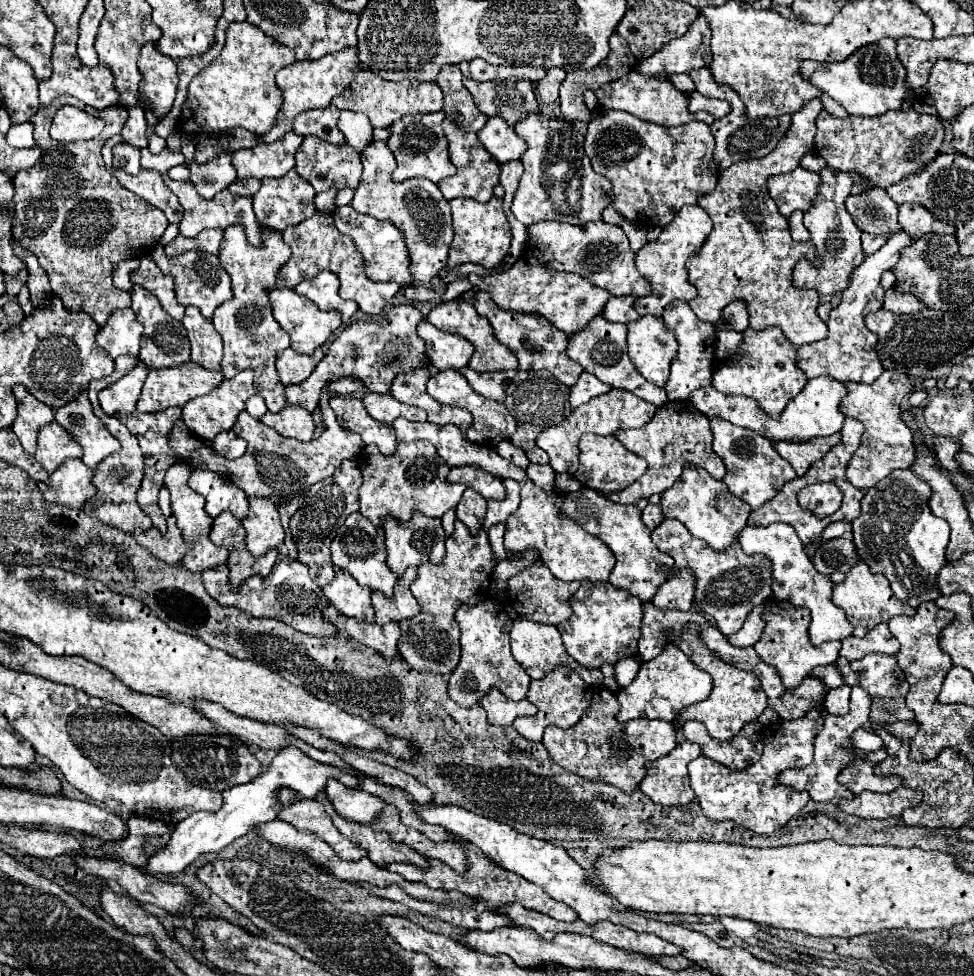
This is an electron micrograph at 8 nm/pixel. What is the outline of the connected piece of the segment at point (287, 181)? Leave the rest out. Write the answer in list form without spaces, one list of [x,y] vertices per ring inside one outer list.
[[[290,170],[282,178],[264,178],[260,190],[254,194],[252,200],[254,200],[254,212],[256,212],[258,222],[266,228],[274,228],[274,230],[282,232],[284,228],[300,224],[308,216],[316,214],[314,198],[316,198],[316,190],[302,176],[298,176],[294,170]]]

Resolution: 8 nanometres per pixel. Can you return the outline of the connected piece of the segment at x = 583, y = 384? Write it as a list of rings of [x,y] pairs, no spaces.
[[[582,372],[578,382],[570,388],[570,398],[568,400],[570,400],[572,408],[576,408],[576,406],[582,406],[596,396],[602,396],[608,390],[610,390],[608,384],[600,382],[596,376],[590,376],[588,372]]]

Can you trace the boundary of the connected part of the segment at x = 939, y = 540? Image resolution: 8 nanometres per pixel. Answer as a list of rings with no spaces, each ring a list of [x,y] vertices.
[[[894,470],[870,488],[862,498],[862,514],[852,522],[854,546],[858,556],[872,572],[884,574],[894,596],[914,608],[922,602],[938,600],[938,570],[946,564],[946,546],[950,540],[948,522],[936,518],[930,508],[930,486],[912,470]]]

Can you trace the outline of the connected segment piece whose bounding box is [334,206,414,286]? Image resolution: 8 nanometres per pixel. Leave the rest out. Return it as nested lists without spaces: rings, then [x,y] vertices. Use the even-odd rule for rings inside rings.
[[[352,206],[336,208],[334,222],[340,232],[344,232],[352,238],[358,252],[364,256],[364,260],[366,260],[364,270],[370,280],[378,280],[378,282],[394,280],[400,286],[410,286],[414,282],[410,268],[408,268],[408,250],[404,244],[404,234],[392,222],[382,222],[382,220],[376,220],[366,214],[358,214],[358,212],[354,212]]]

